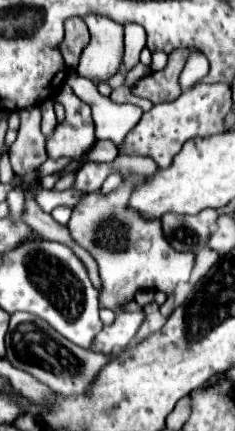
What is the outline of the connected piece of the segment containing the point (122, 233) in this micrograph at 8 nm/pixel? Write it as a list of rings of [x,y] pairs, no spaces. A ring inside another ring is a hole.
[[[130,174],[110,194],[84,194],[82,200],[74,206],[72,218],[68,222],[68,230],[74,242],[88,250],[98,262],[100,278],[104,284],[100,304],[114,310],[116,314],[122,312],[120,304],[124,300],[132,300],[138,290],[146,288],[172,292],[178,282],[188,282],[194,268],[194,252],[176,252],[172,246],[168,246],[160,228],[160,220],[146,220],[138,210],[128,206],[136,186],[144,184],[146,180],[148,176]]]

